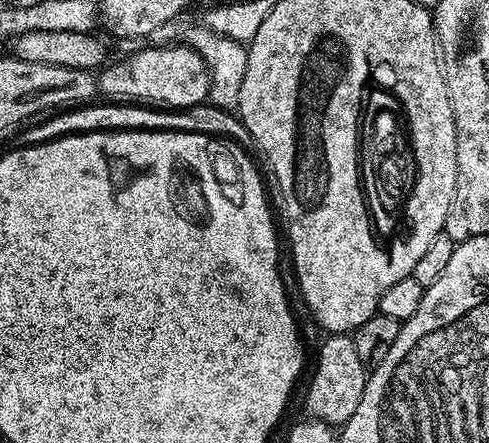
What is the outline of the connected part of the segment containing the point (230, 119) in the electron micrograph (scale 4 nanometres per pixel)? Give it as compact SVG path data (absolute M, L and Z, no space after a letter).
M83 104L66 112L55 112L44 120L40 126L28 125L20 136L18 145L38 146L41 142L49 142L53 138L61 138L76 132L110 132L112 130L181 130L184 134L212 134L215 138L225 138L238 142L247 148L252 145L249 133L230 109L223 109L212 104L200 104L186 108L152 108L147 104Z

